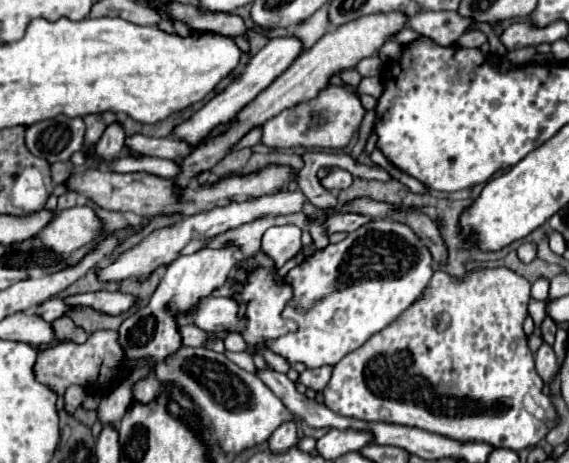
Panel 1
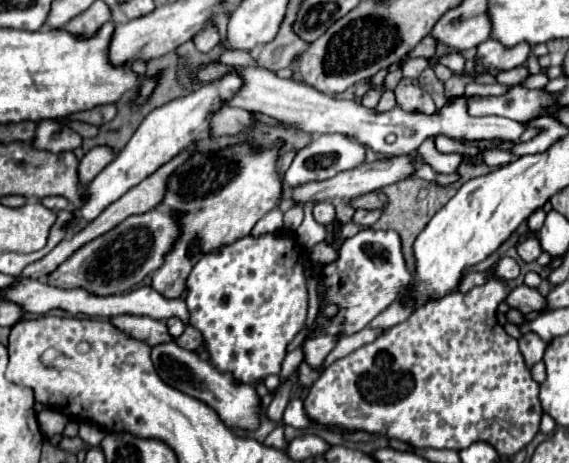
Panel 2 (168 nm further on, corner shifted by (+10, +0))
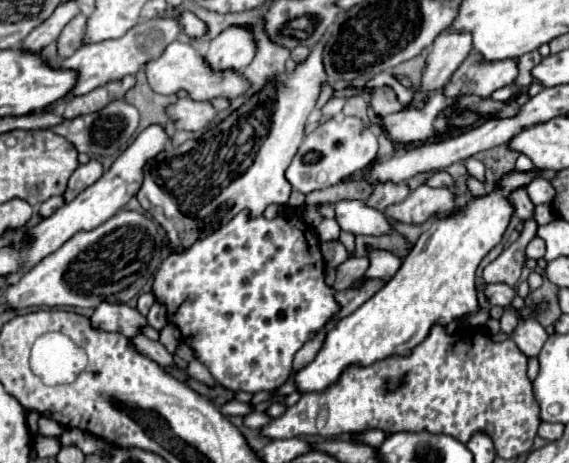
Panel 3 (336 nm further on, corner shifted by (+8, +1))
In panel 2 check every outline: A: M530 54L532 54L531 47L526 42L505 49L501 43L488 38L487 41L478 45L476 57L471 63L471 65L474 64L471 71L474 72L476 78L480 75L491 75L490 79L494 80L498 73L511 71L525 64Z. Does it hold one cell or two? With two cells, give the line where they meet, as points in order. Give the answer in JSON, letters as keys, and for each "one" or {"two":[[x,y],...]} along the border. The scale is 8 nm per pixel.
{"A":"one"}

